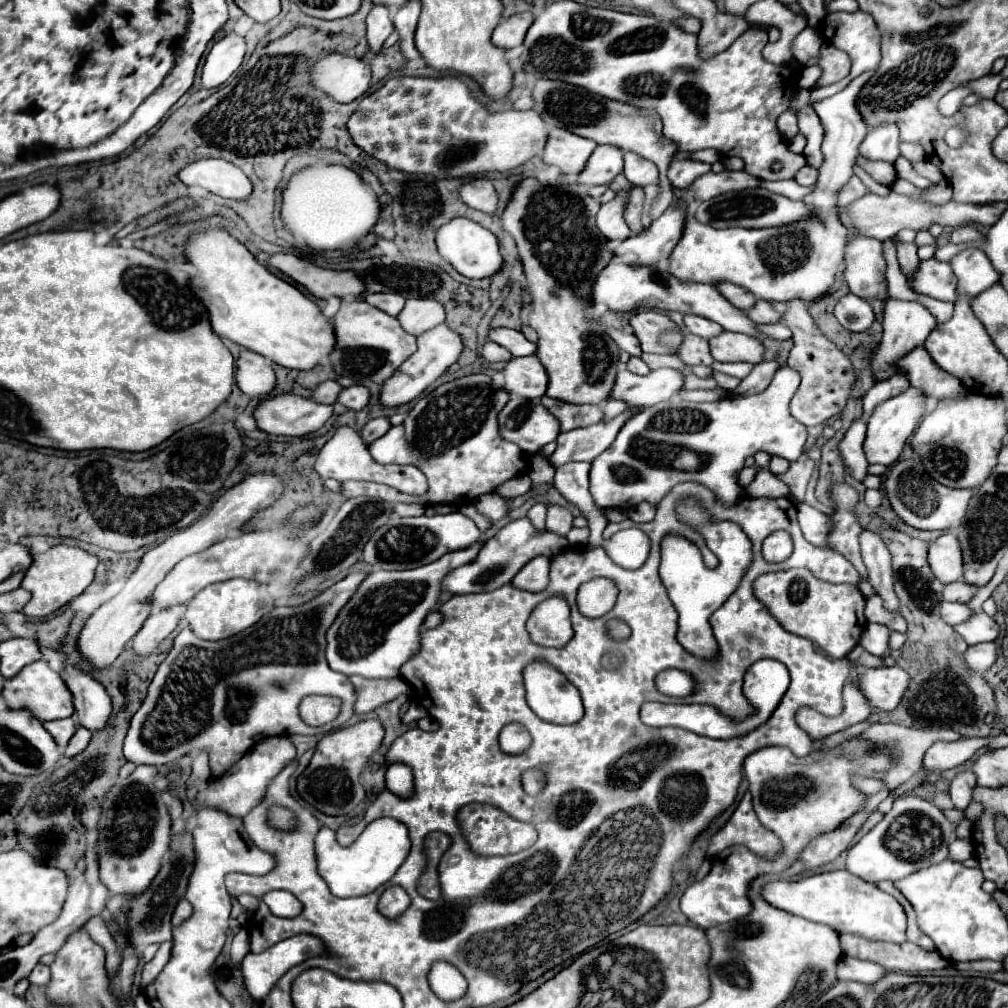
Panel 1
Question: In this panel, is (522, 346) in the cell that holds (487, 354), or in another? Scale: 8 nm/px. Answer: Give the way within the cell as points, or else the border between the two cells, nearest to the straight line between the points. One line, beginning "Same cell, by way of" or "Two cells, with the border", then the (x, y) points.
Two cells, with the border (487, 340), (493, 341), (495, 344), (504, 346), (504, 349), (507, 349), (513, 356)

